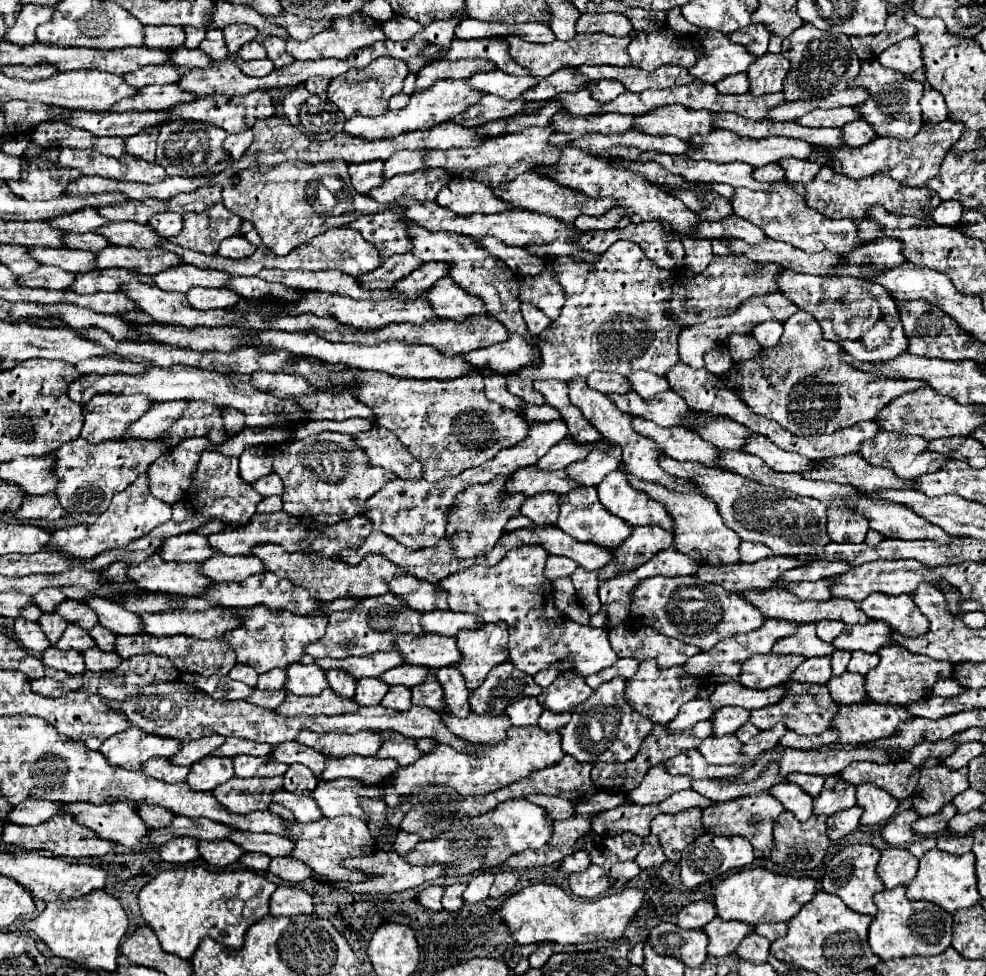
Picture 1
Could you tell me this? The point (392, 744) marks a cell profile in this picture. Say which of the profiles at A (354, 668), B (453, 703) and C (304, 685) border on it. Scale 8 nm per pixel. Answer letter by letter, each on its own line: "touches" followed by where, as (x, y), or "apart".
A: apart
B: apart
C: apart

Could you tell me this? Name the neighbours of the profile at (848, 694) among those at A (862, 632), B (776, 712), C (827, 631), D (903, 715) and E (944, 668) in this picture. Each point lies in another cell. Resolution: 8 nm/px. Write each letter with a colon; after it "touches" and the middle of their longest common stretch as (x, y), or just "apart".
A: apart
B: touches (831, 698)
C: apart
D: touches (853, 703)
E: touches (865, 688)

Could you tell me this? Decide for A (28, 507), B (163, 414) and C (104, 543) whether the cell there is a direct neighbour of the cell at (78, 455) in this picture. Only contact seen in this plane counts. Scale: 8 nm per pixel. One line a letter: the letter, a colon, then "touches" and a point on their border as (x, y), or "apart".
A: touches (60, 504)
B: touches (141, 439)
C: touches (110, 501)

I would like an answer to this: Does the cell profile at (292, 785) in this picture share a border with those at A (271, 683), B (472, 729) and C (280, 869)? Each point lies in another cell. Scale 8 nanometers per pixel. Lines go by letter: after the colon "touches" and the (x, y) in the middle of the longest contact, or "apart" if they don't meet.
A: apart
B: apart
C: apart

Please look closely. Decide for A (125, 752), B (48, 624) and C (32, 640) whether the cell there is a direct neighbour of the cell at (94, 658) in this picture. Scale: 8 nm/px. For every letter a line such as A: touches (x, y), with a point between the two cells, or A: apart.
A: apart
B: apart
C: apart

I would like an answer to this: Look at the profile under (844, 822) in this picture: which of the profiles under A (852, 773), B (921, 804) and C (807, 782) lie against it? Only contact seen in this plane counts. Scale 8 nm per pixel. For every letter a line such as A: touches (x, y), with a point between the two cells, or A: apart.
A: apart
B: apart
C: apart

